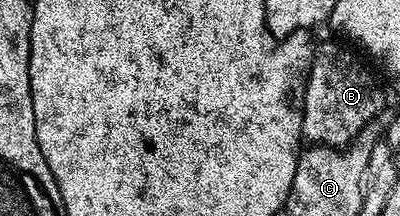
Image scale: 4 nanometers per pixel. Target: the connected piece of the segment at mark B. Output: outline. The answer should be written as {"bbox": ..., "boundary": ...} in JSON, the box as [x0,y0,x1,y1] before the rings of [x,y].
{"bbox":[302,43,384,149],"boundary":[[[336,43],[315,48],[312,65],[308,68],[302,121],[302,135],[309,144],[344,149],[359,137],[367,123],[377,118],[376,114],[383,107],[384,95],[375,77],[346,48]]]}

